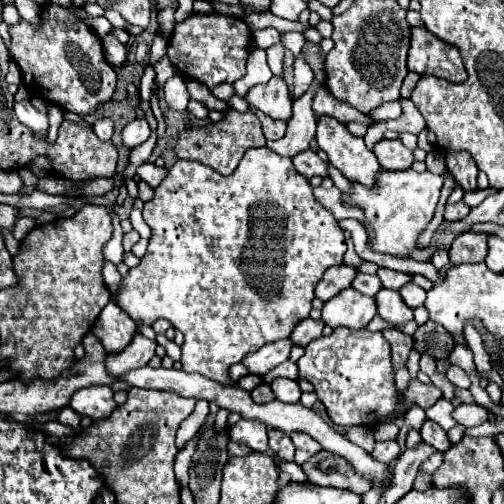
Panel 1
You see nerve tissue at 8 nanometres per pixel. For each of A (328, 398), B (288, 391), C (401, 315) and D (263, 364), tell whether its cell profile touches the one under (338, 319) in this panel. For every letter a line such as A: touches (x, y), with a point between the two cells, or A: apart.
A: touches (349, 328)
B: apart
C: touches (376, 305)
D: apart

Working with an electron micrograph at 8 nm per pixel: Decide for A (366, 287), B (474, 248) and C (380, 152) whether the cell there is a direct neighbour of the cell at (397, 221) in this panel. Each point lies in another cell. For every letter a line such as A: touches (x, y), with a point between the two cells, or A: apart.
A: apart
B: apart
C: touches (396, 170)

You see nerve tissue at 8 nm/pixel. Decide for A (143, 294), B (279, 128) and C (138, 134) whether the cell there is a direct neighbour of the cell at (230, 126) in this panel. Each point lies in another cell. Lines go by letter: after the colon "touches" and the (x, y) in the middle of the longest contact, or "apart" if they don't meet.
A: touches (216, 170)
B: touches (260, 124)
C: apart

